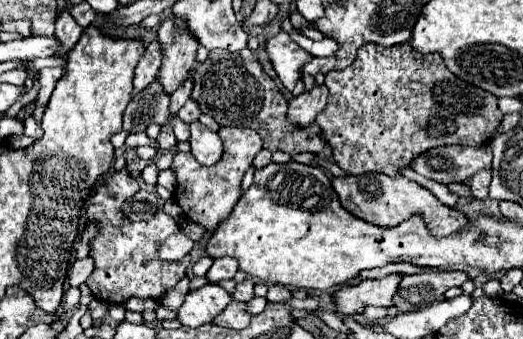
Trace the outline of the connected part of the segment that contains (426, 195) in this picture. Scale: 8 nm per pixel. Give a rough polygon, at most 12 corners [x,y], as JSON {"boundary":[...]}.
{"boundary":[[403,176],[333,178],[341,204],[381,228],[421,216],[435,238],[469,224]]}

